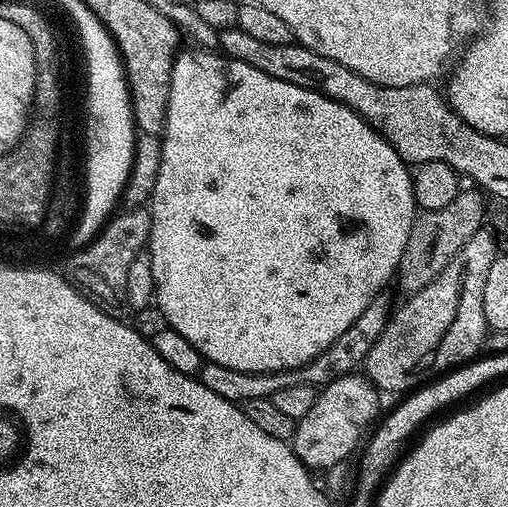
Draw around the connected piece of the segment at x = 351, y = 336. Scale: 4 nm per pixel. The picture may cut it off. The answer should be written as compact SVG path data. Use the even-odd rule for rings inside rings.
M385 294L375 297L370 306L366 307L366 311L326 351L310 363L303 365L302 368L287 369L286 372L252 373L233 371L230 367L222 367L221 364L205 362L198 373L198 379L214 394L222 395L224 399L230 399L236 404L245 403L254 398L271 398L275 391L280 391L285 387L300 385L323 387L328 385L334 379L342 378L363 366L366 355L369 354L370 348L374 347L374 343L378 341L378 336L388 322L391 307L386 298Z

